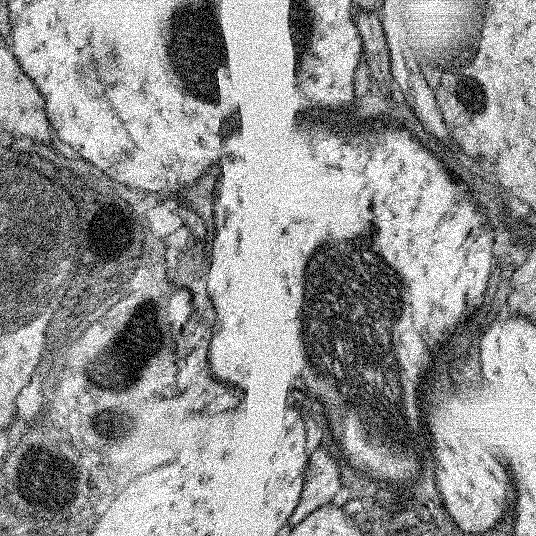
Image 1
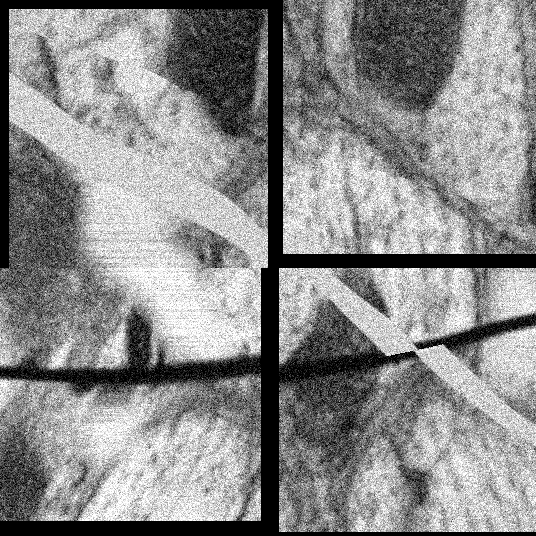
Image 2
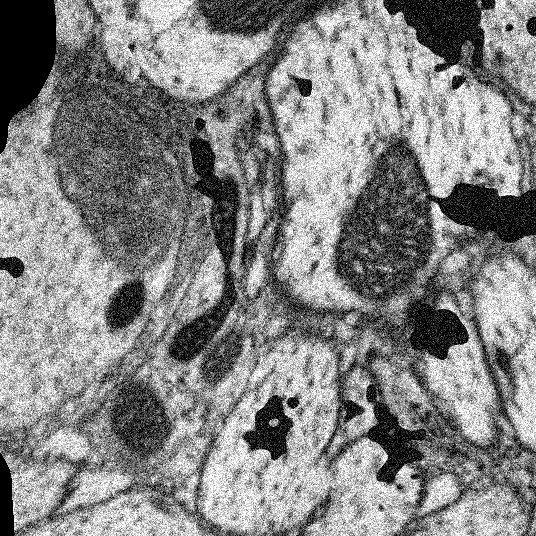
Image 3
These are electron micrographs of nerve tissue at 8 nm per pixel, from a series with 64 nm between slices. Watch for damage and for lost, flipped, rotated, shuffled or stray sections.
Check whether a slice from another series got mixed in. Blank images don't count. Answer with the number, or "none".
none

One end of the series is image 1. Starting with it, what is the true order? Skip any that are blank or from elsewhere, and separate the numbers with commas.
1, 2, 3

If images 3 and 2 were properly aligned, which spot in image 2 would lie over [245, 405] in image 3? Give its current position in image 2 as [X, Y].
[138, 442]

